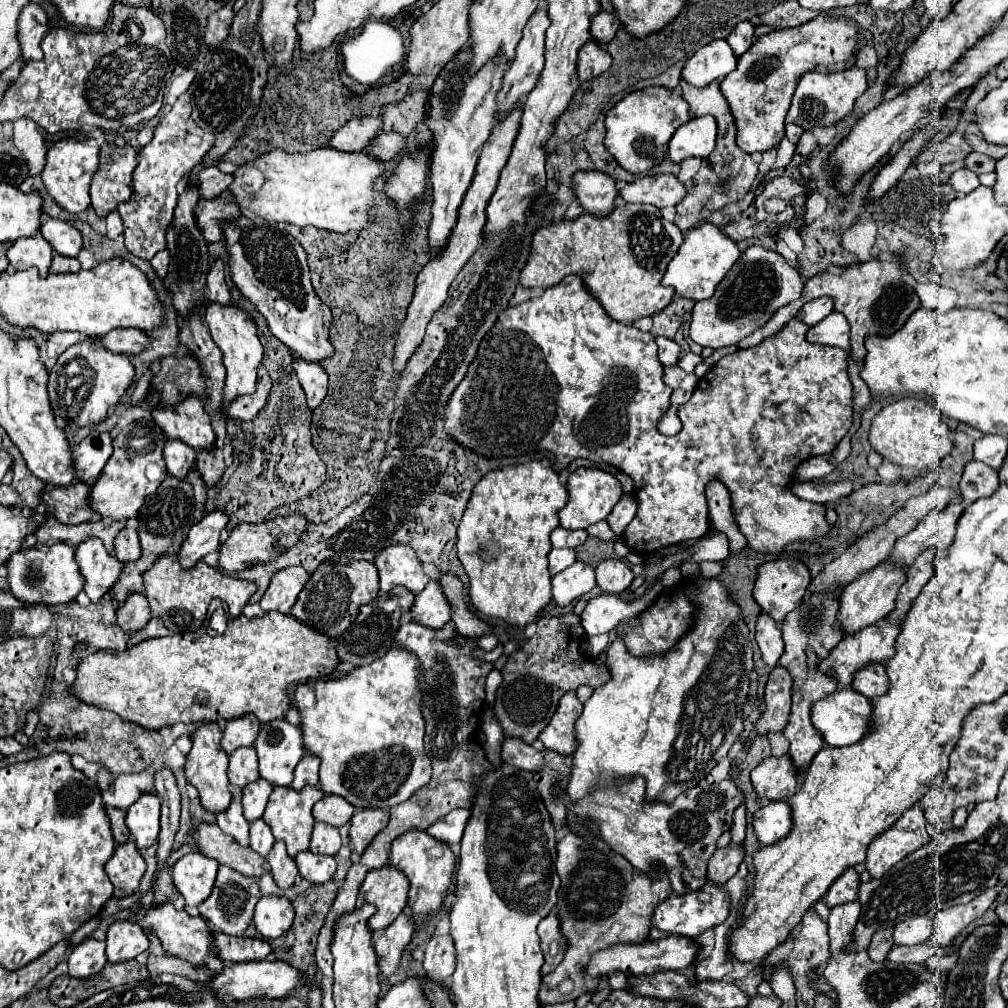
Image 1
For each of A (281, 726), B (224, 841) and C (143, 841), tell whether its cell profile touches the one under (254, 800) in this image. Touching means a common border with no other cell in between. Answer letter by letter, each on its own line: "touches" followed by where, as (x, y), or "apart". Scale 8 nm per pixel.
A: touches (267, 781)
B: apart
C: apart

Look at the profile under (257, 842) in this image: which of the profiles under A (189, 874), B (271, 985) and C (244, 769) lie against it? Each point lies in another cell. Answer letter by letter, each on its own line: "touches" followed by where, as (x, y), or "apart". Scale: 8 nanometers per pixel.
A: apart
B: apart
C: apart

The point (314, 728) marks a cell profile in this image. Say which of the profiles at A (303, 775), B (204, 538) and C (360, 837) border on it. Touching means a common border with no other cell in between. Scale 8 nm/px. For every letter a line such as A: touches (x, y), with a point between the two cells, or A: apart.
A: touches (319, 764)
B: apart
C: touches (373, 808)

